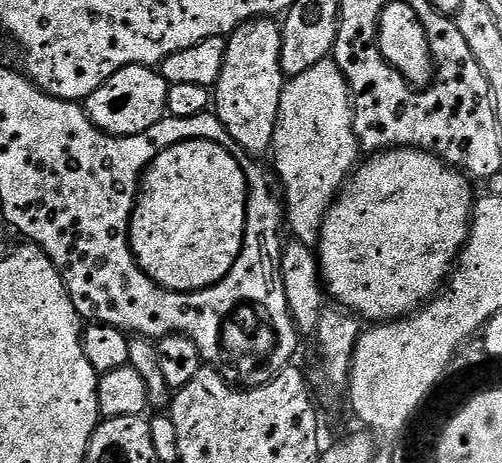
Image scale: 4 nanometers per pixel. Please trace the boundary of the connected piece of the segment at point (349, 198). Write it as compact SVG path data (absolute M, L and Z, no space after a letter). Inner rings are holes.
M387 149L365 160L353 170L329 209L315 252L328 296L366 322L384 323L408 317L441 292L469 238L475 192L466 174L424 149Z

